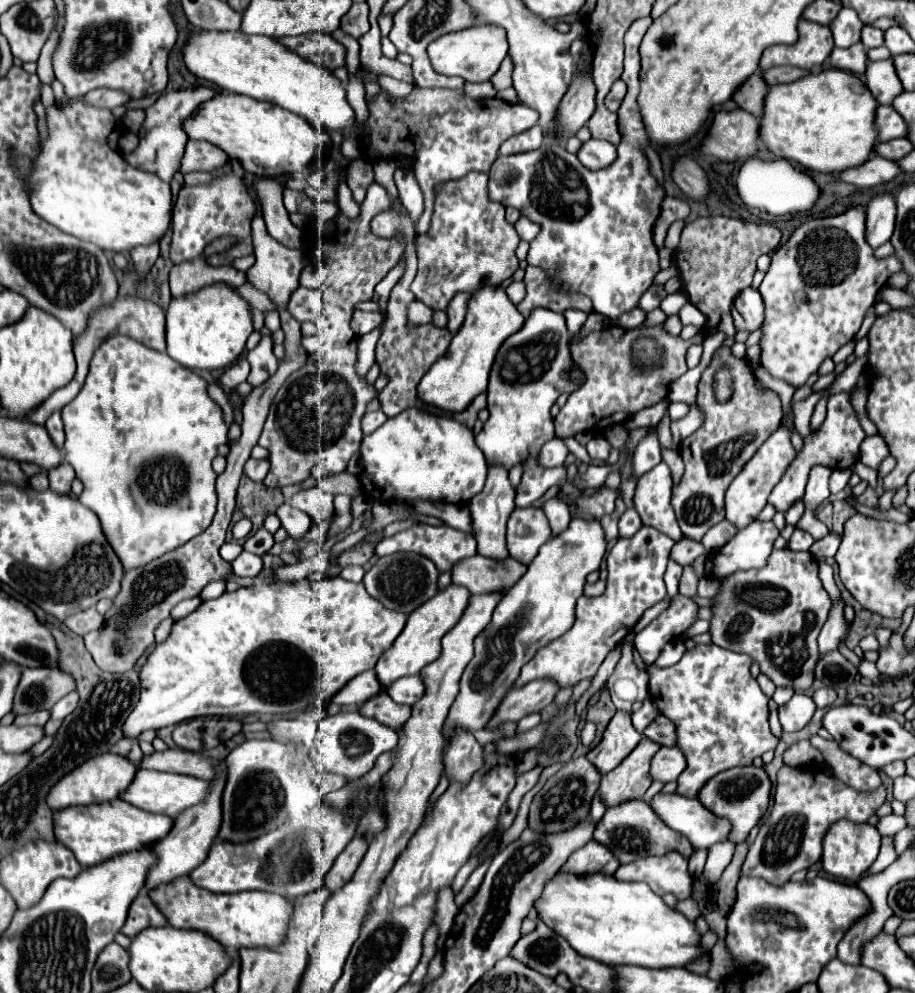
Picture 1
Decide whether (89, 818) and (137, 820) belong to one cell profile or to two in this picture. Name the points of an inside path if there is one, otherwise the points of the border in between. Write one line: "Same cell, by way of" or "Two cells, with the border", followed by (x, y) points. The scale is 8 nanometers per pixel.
Same cell, by way of (111, 817)

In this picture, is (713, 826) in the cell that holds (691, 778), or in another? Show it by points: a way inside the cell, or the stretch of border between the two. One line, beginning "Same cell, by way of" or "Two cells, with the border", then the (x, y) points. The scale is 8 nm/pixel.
Two cells, with the border (676, 792), (677, 794), (680, 794), (684, 797), (696, 798)

